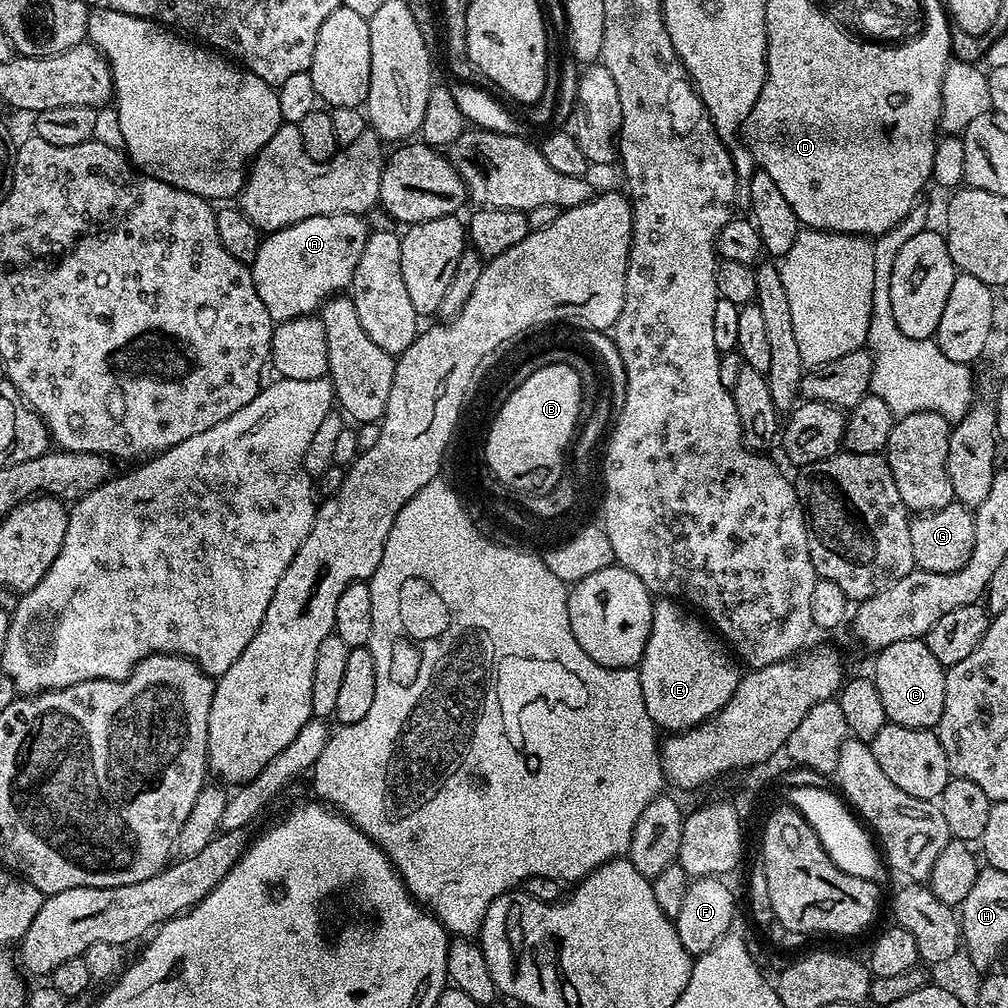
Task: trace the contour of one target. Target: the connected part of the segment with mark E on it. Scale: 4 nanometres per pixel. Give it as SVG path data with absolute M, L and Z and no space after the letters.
M672 598L657 599L652 605L650 638L638 665L646 714L657 729L672 734L710 719L730 702L738 686L742 672L735 663L725 641L695 611Z

